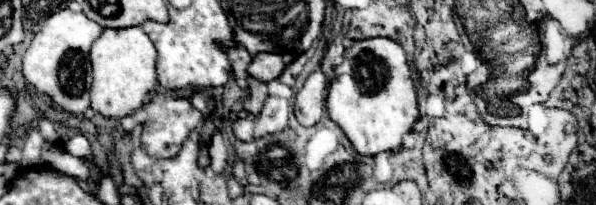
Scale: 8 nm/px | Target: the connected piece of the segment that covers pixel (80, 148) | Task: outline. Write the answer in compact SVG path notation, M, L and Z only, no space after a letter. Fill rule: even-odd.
M81 132L73 134L71 138L67 138L67 140L63 142L63 150L69 152L69 154L73 154L73 156L79 156L79 158L83 158L83 160L89 160L91 164L95 164L95 156L93 156L93 152L91 152L89 140L87 140Z

